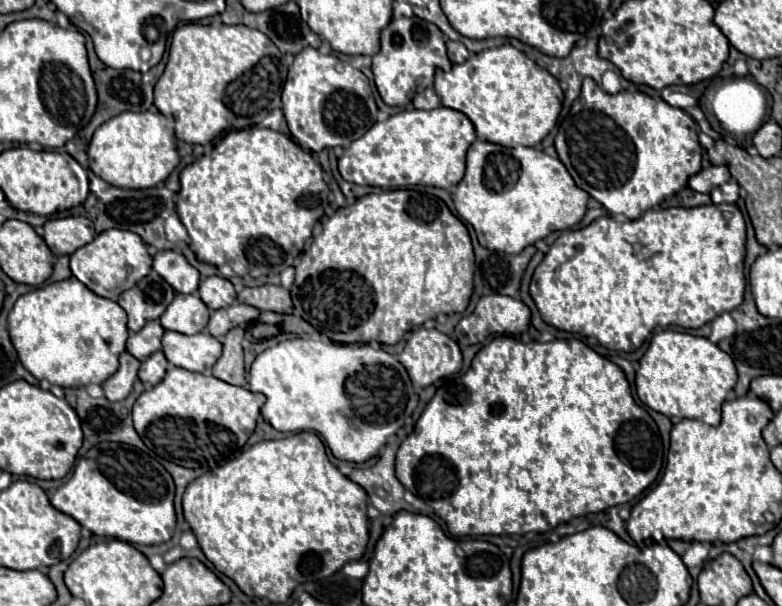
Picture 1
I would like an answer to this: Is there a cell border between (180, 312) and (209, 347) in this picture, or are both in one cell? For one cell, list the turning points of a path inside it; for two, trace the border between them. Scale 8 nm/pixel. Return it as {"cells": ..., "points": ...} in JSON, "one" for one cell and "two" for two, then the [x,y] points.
{"cells":"two","points":[[164,331],[175,331],[181,332],[181,334],[188,335],[198,334],[199,332],[206,331]]}

